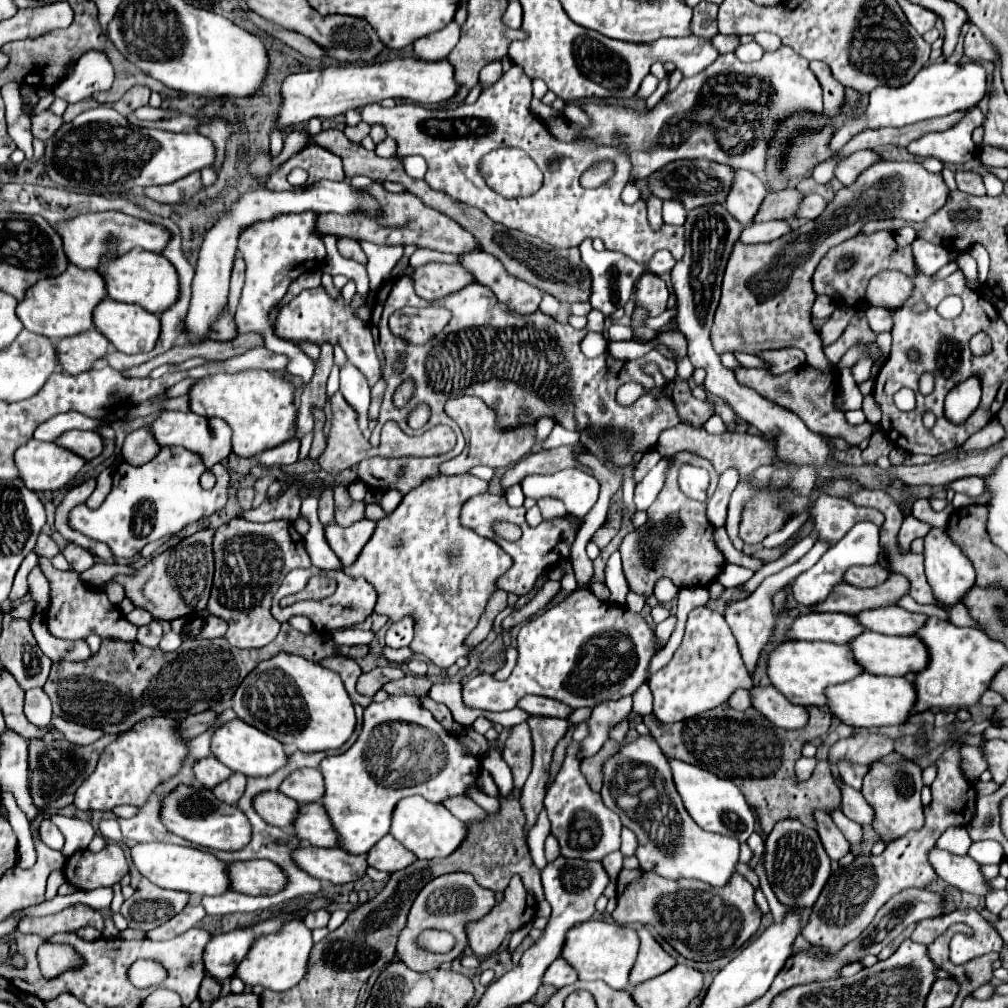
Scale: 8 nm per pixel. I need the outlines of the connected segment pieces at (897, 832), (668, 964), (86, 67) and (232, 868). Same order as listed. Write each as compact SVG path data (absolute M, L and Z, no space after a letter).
M880 761L872 763L872 769L864 777L862 795L874 809L872 827L880 835L882 841L894 841L908 831L918 831L924 825L924 811L920 803L922 791L922 771L914 761L906 761L900 765L884 765Z
M640 927L636 929L638 939L640 939L640 951L634 963L634 969L630 971L630 985L644 983L656 975L666 973L676 965L676 961L656 943L656 939L650 935L648 929Z
M88 51L80 57L72 75L58 85L58 97L68 103L76 103L96 91L110 89L112 81L114 71L108 57L100 51Z
M230 861L226 863L226 869L230 889L244 895L272 895L286 883L282 869L270 861Z

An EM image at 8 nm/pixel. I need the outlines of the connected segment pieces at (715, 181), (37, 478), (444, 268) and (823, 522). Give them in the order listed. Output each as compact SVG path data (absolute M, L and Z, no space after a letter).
M682 159L674 161L670 165L664 165L662 169L654 171L648 177L648 191L654 197L666 199L678 199L682 201L684 209L696 209L698 205L710 205L710 203L724 203L726 195L730 191L730 183L734 179L734 169L728 165L720 165L708 159Z
M30 439L14 451L18 477L28 489L56 491L64 487L84 465L84 459L54 443Z
M432 261L416 267L410 273L410 279L414 281L414 289L418 291L418 297L426 301L446 297L448 293L454 293L474 281L474 277L460 265L446 265Z
M820 493L818 501L810 507L814 529L820 531L820 539L830 539L832 545L840 541L858 521L872 521L878 527L884 523L884 515L870 507L858 507L852 501L830 497Z

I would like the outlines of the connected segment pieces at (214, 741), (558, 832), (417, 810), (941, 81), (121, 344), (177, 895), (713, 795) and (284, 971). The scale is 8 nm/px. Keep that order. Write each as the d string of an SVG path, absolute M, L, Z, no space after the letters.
M232 719L232 721L214 729L212 739L210 739L210 751L220 763L230 767L232 771L244 773L246 777L272 775L276 769L286 765L286 757L288 757L284 747L274 737L268 737L260 729L254 729L252 725L248 725L240 719Z
M572 741L568 745L566 759L546 793L544 809L552 823L550 833L560 843L562 857L584 859L584 861L602 861L608 853L620 849L622 823L620 823L618 815L602 803L600 793L594 793L588 787L588 783L580 771L580 761L576 759L578 749L580 749L580 743L576 743L576 741Z
M404 797L398 801L398 807L394 809L390 835L400 841L408 851L412 851L418 859L436 859L436 857L448 857L466 837L466 825L458 821L444 805L430 803L424 797Z
M948 61L944 63L932 63L928 67L922 67L916 77L902 85L900 89L882 85L876 87L870 95L868 95L868 103L864 107L854 109L846 121L842 123L842 127L838 129L836 137L832 139L832 147L838 149L842 145L846 145L854 135L866 131L866 129L880 129L880 127L904 127L922 119L932 119L932 117L944 117L950 115L954 111L964 111L970 109L974 105L978 105L978 101L986 95L986 71L974 63L974 61L966 61L964 65L952 65Z
M110 297L100 301L94 307L94 327L104 333L104 337L122 353L144 353L152 351L154 343L160 335L160 321L156 315L148 313L140 305L130 305L130 303L120 303Z
M140 879L136 893L124 901L122 915L132 929L152 931L172 919L188 905L188 895L182 891L162 889L146 879Z
M668 759L668 765L672 769L672 779L682 797L686 811L702 829L714 831L720 835L728 835L738 841L746 841L754 833L756 817L750 811L742 791L732 781L720 779L710 771L704 771L700 767L694 767L694 765L678 761L678 759Z
M288 921L288 925L282 925L278 933L262 935L258 937L252 947L248 949L246 957L236 969L236 977L244 981L244 985L262 985L264 989L272 991L286 991L300 983L300 979L308 971L308 957L312 949L312 931L306 929L304 921Z

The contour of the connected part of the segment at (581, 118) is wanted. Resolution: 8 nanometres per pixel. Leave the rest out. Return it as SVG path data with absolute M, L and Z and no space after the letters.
M572 101L572 103L566 103L566 107L562 109L562 113L564 113L564 117L568 117L570 121L574 121L574 123L578 123L578 125L588 125L590 123L590 119L588 119L588 115Z

